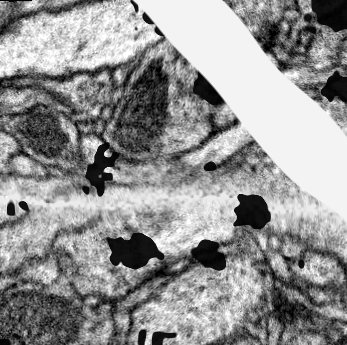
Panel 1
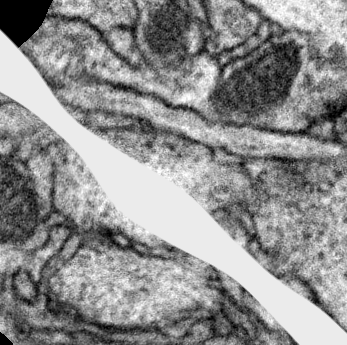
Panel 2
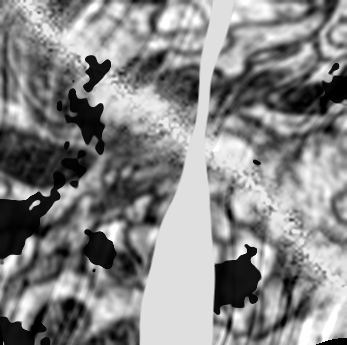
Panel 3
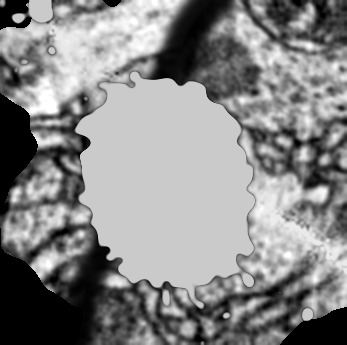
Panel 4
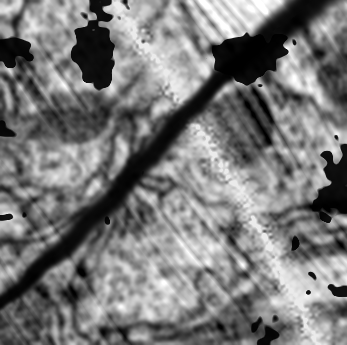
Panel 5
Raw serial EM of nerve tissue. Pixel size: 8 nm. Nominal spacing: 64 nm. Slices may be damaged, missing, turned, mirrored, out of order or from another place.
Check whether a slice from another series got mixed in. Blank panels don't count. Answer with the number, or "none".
3

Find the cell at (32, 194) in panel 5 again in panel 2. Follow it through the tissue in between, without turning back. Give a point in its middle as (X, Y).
(121, 41)

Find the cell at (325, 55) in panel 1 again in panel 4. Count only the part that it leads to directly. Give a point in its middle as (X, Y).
(247, 76)

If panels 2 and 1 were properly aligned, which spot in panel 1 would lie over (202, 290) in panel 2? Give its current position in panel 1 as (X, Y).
(261, 281)

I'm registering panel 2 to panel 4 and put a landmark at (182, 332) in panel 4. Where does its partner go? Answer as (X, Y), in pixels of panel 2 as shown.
(19, 285)

